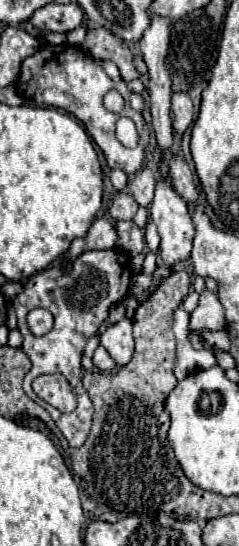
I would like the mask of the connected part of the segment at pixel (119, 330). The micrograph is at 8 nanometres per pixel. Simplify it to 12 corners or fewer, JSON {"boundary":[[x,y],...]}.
{"boundary":[[122,319],[100,337],[110,357],[126,365],[134,353],[132,321]]}

